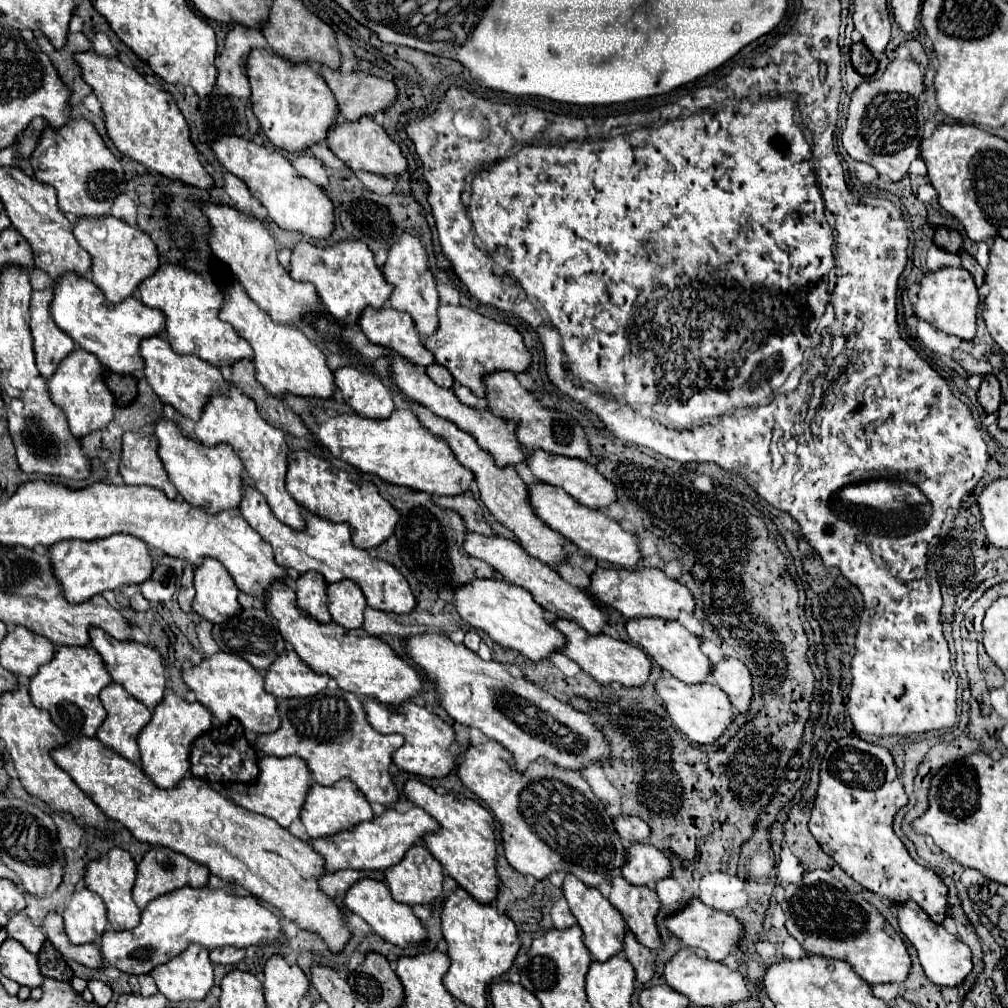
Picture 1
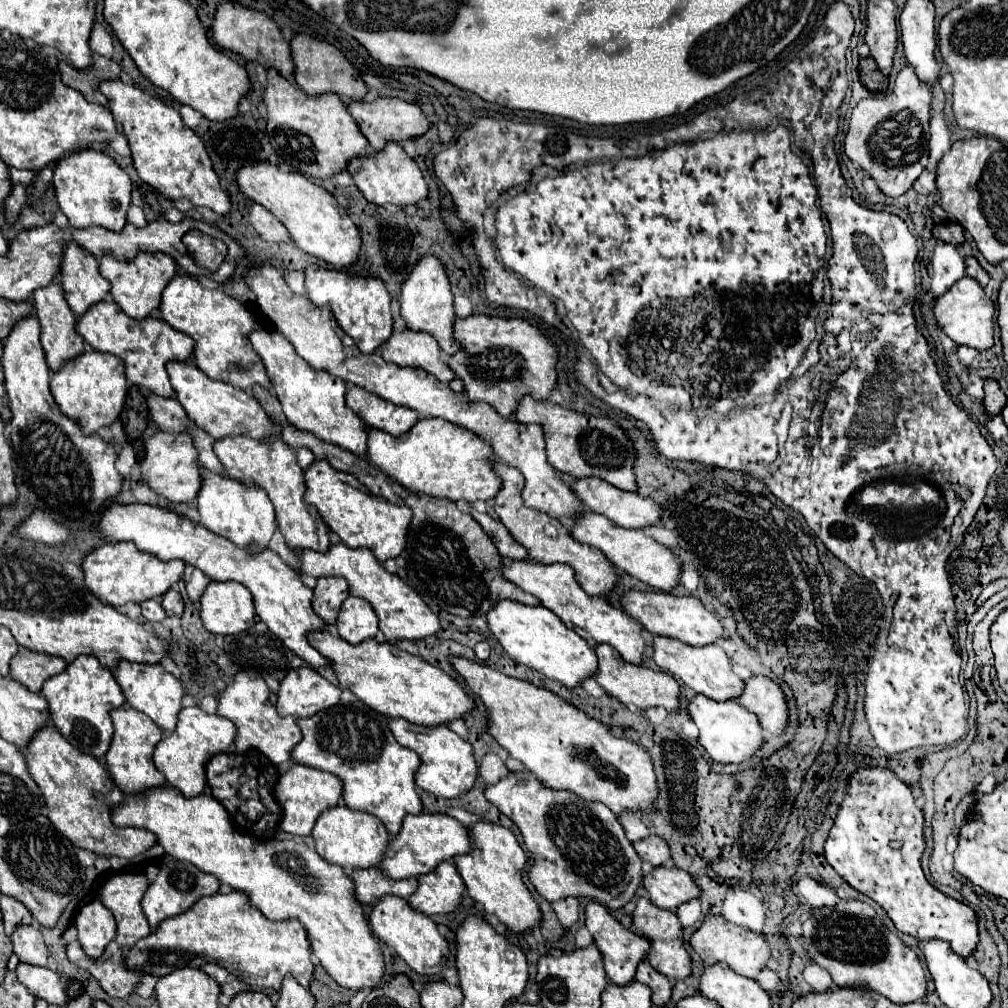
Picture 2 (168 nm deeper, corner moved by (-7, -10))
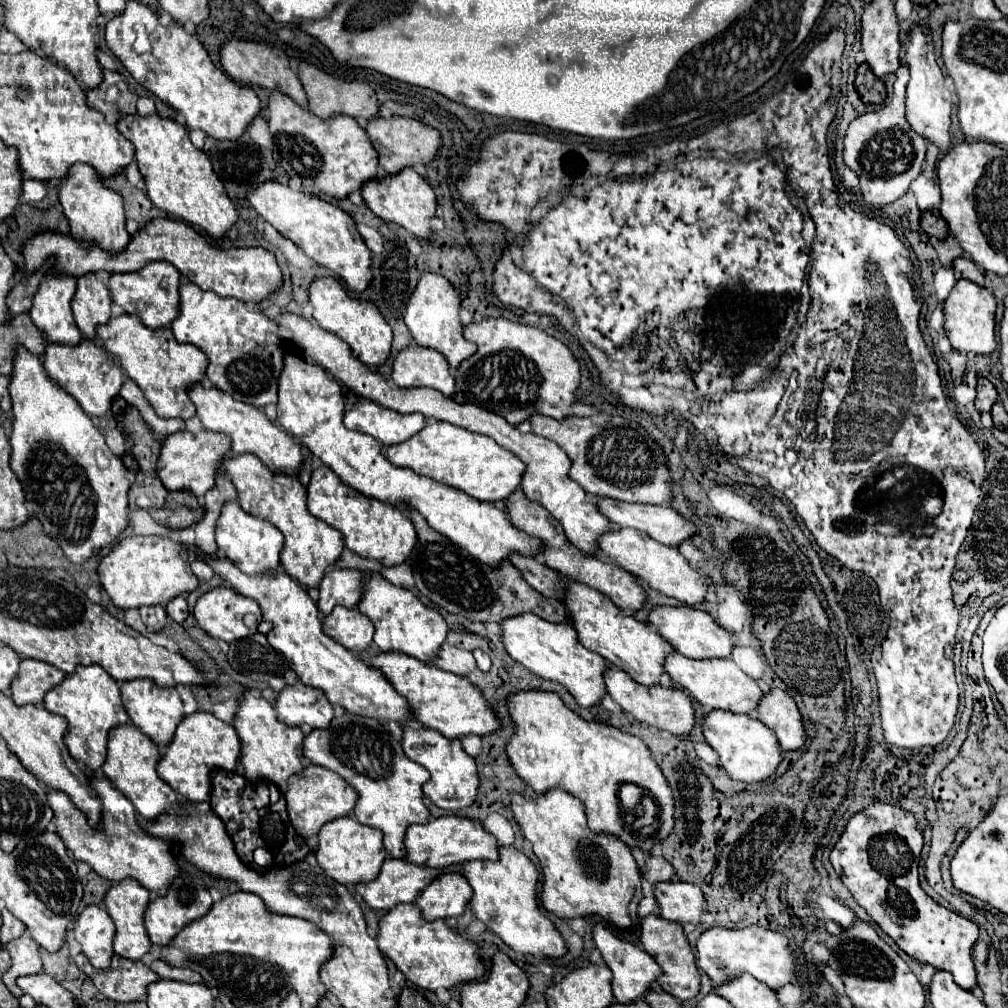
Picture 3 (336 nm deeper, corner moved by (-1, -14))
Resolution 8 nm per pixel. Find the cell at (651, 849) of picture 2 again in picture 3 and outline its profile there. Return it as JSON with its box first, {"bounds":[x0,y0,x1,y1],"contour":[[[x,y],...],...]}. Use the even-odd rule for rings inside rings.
{"bounds":[641,855,675,885],"contour":[[[649,855],[645,859],[645,867],[641,869],[641,875],[651,883],[651,885],[657,885],[657,883],[671,883],[673,881],[673,875],[675,875],[675,869],[663,859],[663,857],[655,857],[655,855]]]}

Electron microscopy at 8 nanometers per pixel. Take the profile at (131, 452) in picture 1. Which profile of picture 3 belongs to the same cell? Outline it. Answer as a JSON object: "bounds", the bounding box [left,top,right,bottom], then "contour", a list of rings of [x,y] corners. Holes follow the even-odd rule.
{"bounds":[157,431,231,497],"contour":[[[177,431],[173,435],[169,435],[167,439],[161,441],[161,455],[157,461],[157,475],[163,481],[163,485],[169,491],[179,491],[179,489],[187,489],[193,491],[193,495],[201,497],[205,495],[209,489],[215,487],[215,479],[217,475],[225,475],[223,469],[223,459],[225,455],[231,453],[231,439],[223,433],[215,433],[215,431],[199,431],[199,433],[189,433],[189,431]]]}

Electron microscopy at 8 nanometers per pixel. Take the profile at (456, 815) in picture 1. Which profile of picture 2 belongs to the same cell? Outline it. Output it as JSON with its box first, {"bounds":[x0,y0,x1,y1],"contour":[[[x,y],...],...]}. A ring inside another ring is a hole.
{"bounds":[453,821,541,931],"contour":[[[477,821],[467,825],[469,839],[471,839],[471,851],[465,855],[455,855],[453,863],[471,895],[473,901],[481,903],[489,915],[497,915],[501,923],[511,927],[513,931],[529,931],[535,923],[539,923],[541,913],[537,903],[533,901],[529,889],[521,881],[521,871],[527,861],[525,851],[517,843],[515,835],[489,821]]]}

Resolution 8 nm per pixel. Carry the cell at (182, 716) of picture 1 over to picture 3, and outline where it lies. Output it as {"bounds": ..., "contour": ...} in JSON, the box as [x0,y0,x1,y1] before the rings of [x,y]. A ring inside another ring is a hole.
{"bounds":[157,711,241,801],"contour":[[[197,711],[193,715],[185,715],[179,723],[173,741],[165,747],[163,759],[157,763],[159,777],[171,785],[179,795],[189,801],[209,801],[211,793],[211,773],[217,769],[235,771],[241,761],[241,741],[237,731],[219,721],[213,713]]]}

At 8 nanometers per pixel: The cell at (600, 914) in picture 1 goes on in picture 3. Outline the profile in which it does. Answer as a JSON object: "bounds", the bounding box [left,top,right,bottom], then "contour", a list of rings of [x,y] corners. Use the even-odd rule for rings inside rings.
{"bounds":[593,923,663,1003],"contour":[[[601,923],[595,925],[593,939],[595,939],[595,945],[601,951],[607,967],[613,971],[613,995],[615,995],[615,1001],[617,1003],[633,1003],[633,1001],[643,999],[649,993],[649,989],[653,987],[653,983],[657,981],[657,977],[663,973],[661,967],[653,961],[653,957],[649,953],[641,951],[639,947],[635,947],[633,943],[615,937]]]}

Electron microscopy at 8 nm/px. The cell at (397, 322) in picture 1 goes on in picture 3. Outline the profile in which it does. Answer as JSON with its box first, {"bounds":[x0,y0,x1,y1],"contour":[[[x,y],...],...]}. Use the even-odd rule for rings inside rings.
{"bounds":[393,347,455,397],"contour":[[[407,347],[393,363],[393,383],[401,389],[433,387],[447,397],[455,395],[455,377],[447,359],[429,347]]]}

